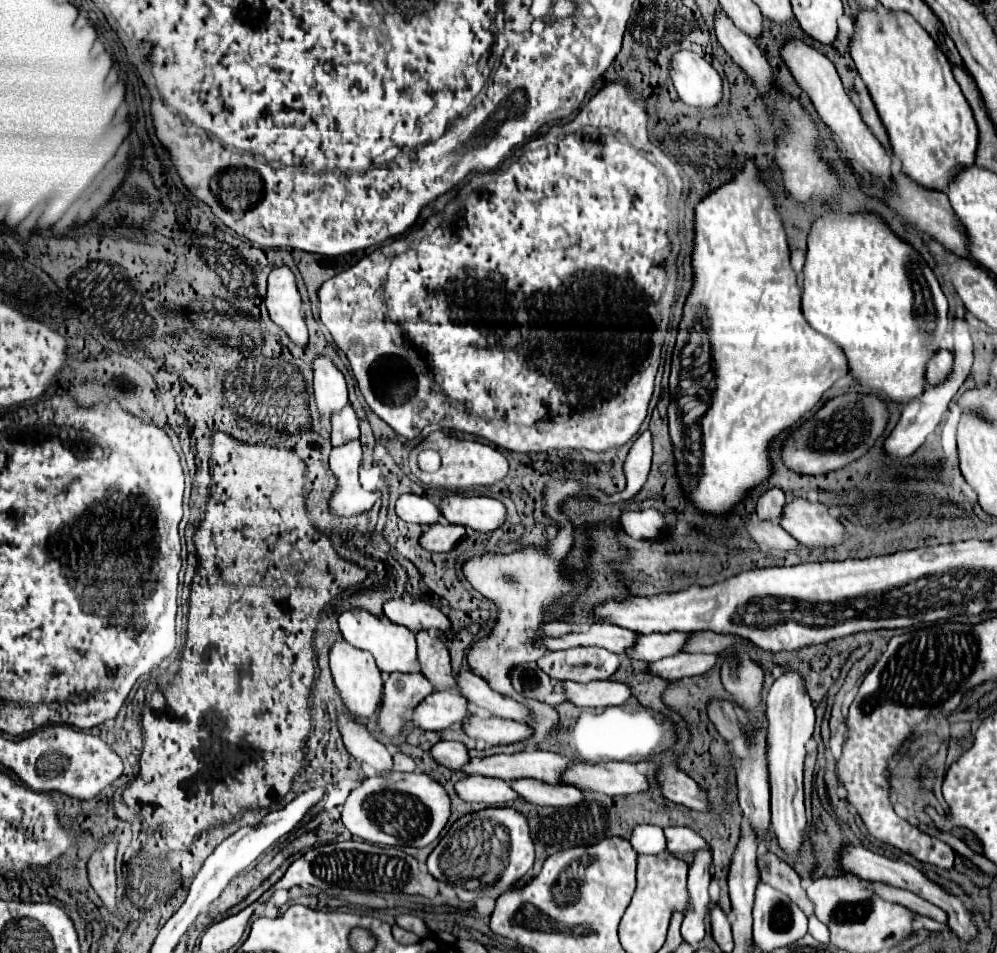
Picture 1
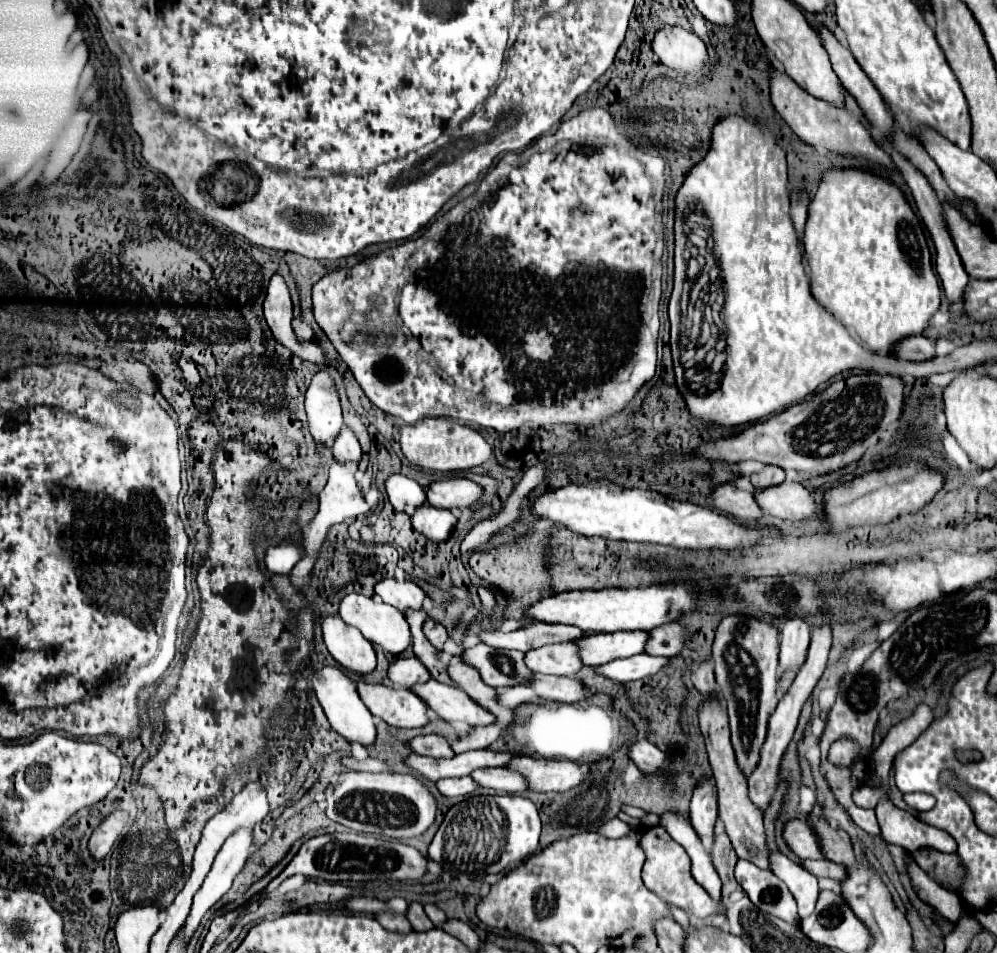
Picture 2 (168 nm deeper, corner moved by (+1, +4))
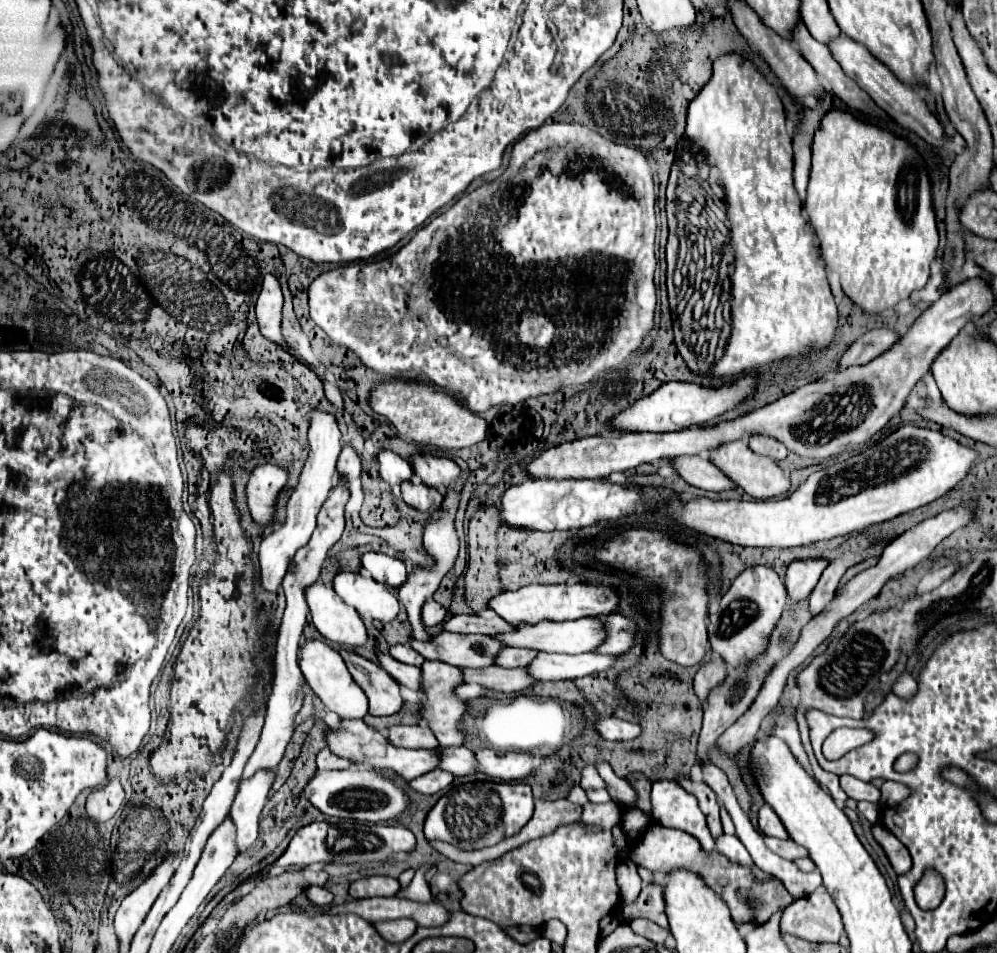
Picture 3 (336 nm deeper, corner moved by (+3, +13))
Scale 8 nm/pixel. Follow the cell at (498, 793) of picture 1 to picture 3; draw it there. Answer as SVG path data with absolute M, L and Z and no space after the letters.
M435 769L435 771L427 773L427 775L421 775L419 779L413 779L409 785L411 785L415 791L419 791L419 793L431 795L431 793L437 793L437 791L453 785L453 779L455 779L455 775L451 775L449 771Z

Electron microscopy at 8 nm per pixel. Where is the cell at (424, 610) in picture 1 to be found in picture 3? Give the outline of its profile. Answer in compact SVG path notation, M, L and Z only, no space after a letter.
M365 553L361 561L363 561L363 569L367 569L377 583L387 585L389 589L399 589L409 577L405 563L395 557L383 553Z

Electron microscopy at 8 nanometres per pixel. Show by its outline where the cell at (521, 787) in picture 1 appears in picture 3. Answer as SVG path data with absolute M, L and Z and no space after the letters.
M439 747L443 751L443 763L439 763L441 769L451 771L453 775L475 775L479 773L479 765L475 759L475 753L467 747Z

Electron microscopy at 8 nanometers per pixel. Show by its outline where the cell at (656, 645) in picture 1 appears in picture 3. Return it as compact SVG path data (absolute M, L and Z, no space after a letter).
M577 619L577 621L563 621L563 623L551 623L551 621L541 621L535 625L521 625L519 631L511 635L495 635L497 639L503 639L507 647L527 647L527 649L537 649L545 653L565 653L565 655L579 655L579 653L589 653L595 651L603 641L607 639L607 629L601 619Z

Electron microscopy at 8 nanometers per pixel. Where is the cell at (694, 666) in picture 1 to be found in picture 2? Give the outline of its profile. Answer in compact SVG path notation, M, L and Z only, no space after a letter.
M637 654L633 658L621 658L621 660L613 660L609 664L601 664L599 668L595 668L595 672L599 676L605 676L607 680L615 680L615 682L623 684L623 682L653 676L665 664L667 664L667 658L649 656L649 654Z

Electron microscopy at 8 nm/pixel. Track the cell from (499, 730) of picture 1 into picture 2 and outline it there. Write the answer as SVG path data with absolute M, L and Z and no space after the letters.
M427 680L411 688L415 694L429 704L429 708L445 722L449 723L461 737L465 737L476 726L487 726L495 722L495 716L475 704L465 692L455 686L439 684L437 680Z

